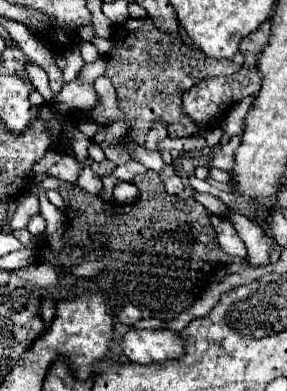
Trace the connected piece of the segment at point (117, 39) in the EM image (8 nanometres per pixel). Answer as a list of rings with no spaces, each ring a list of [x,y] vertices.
[[[148,17],[126,19],[118,23],[110,41],[112,49],[104,55],[108,59],[106,75],[116,89],[122,109],[122,121],[132,125],[130,131],[134,129],[134,143],[138,143],[140,147],[144,147],[146,133],[156,119],[166,125],[168,137],[190,137],[198,133],[200,127],[182,111],[184,91],[188,91],[198,79],[232,75],[244,63],[244,57],[240,53],[230,59],[210,59],[188,39],[172,39],[166,33],[158,31]]]

